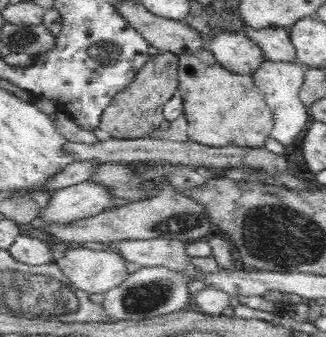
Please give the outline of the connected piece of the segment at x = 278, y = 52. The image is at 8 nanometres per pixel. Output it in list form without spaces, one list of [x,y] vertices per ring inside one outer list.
[[[269,26],[269,28],[243,27],[243,33],[255,41],[263,50],[266,60],[296,62],[295,45],[289,36],[290,29],[280,26]]]

